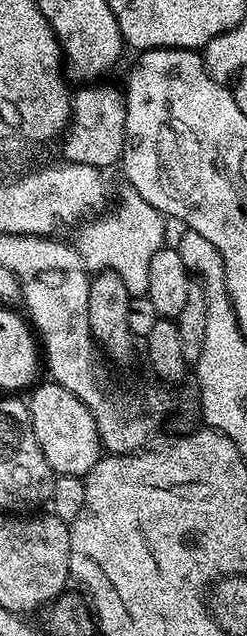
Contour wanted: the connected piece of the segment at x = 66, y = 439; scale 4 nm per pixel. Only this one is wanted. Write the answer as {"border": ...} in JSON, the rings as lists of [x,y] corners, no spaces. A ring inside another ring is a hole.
{"border":[[[51,381],[37,382],[27,396],[30,421],[34,425],[34,437],[38,437],[38,449],[56,475],[86,476],[102,457],[102,444],[98,425],[90,409],[70,389]]]}

